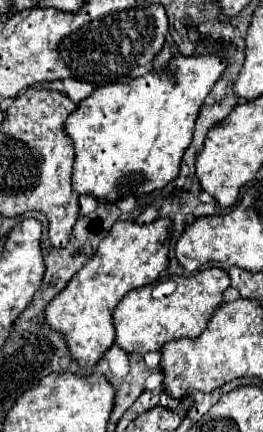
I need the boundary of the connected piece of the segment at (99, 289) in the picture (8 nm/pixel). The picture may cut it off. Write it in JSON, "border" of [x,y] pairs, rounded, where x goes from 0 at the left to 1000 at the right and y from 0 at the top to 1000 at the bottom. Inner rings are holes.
{"border":[[[605,505],[544,523],[498,509],[430,519],[422,537],[384,556],[346,606],[331,606],[331,616],[316,616],[316,625],[300,625],[300,634],[270,644],[247,671],[232,671],[232,681],[179,704],[179,750],[217,773],[240,773],[262,819],[278,819],[308,852],[361,847],[384,824],[430,801],[437,759],[422,722],[452,704],[452,694],[498,671],[589,653],[597,639],[635,620],[643,523],[643,505]]]}

